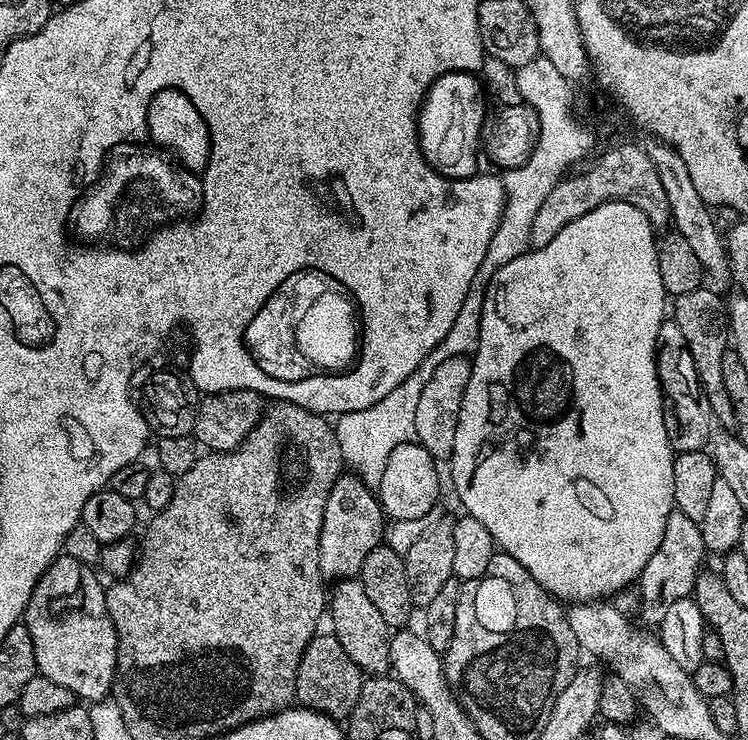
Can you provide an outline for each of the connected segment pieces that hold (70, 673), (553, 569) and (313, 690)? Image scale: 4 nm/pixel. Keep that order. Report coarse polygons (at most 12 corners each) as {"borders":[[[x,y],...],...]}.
{"borders":[[[57,556],[22,617],[37,673],[81,701],[116,679],[93,565]],[[608,200],[496,271],[450,457],[561,602],[674,511],[658,236]],[[331,634],[308,643],[296,700],[344,722],[365,673]]]}

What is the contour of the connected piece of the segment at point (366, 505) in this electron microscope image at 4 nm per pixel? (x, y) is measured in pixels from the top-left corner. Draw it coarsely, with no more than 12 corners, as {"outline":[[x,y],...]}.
{"outline":[[342,474],[326,498],[320,574],[359,577],[385,539],[377,493]]}

